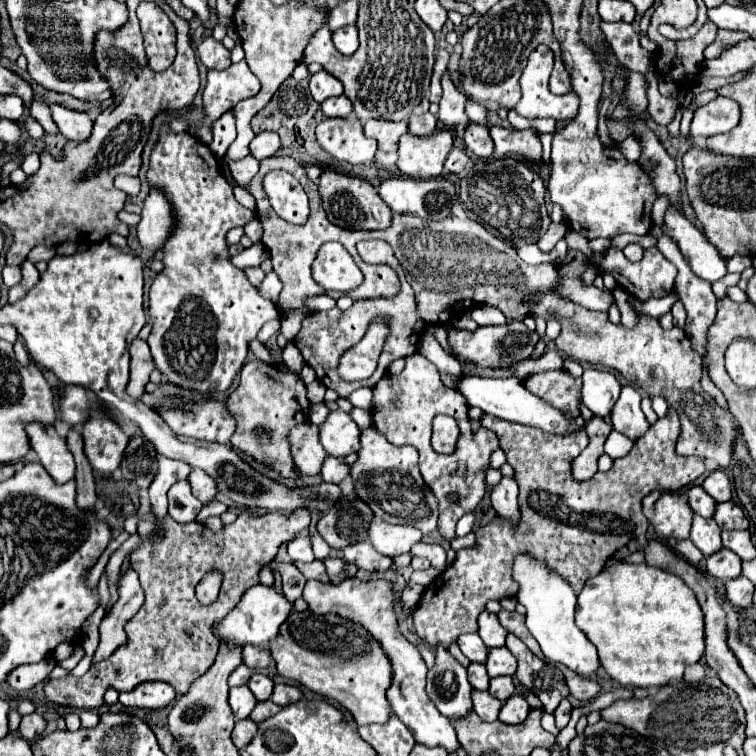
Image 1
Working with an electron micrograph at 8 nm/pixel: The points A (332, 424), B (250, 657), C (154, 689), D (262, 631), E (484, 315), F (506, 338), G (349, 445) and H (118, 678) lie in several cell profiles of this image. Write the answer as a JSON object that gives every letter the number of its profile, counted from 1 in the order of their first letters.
{"A":1,"B":2,"C":3,"D":4,"E":5,"F":6,"G":1,"H":7}

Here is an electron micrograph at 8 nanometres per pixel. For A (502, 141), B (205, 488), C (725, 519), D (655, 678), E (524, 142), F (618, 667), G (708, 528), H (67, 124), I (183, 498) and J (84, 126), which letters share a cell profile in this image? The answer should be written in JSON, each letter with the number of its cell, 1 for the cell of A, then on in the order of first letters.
{"A":1,"B":2,"C":3,"D":4,"E":1,"F":4,"G":5,"H":6,"I":7,"J":6}

